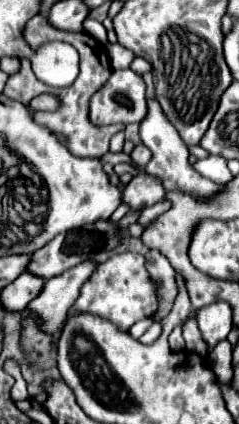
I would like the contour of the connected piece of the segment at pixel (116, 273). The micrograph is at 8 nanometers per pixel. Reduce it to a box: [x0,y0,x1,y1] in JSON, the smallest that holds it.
[67,252,157,330]

